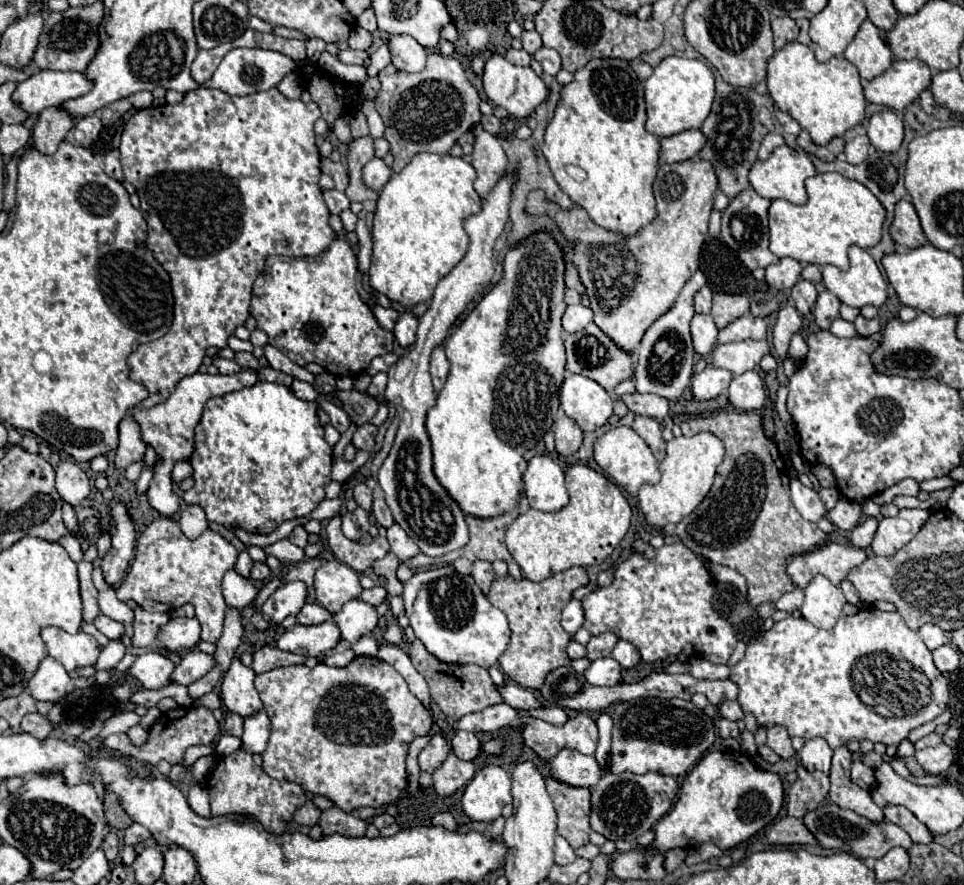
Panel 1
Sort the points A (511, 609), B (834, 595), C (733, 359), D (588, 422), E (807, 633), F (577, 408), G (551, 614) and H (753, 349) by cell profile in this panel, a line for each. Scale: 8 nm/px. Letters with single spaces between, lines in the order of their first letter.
A G
B
C H
D F
E

